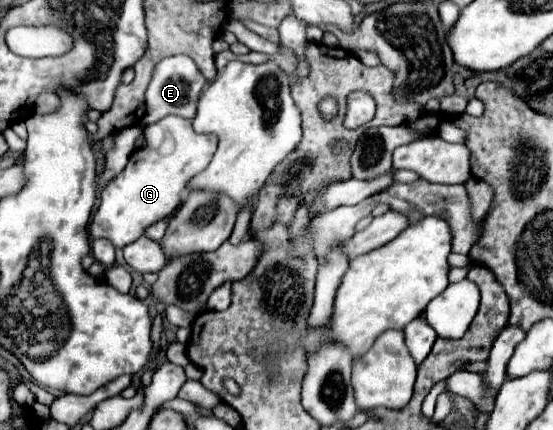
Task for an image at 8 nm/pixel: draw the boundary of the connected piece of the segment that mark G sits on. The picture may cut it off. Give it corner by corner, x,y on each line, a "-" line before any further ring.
166,116
144,128
146,146
134,148
126,168
102,190
100,206
90,224
92,238
108,238
116,248
138,240
148,226
164,220
182,204
182,194
188,190
192,176
202,172
218,146
214,134
198,134
192,122
182,116

